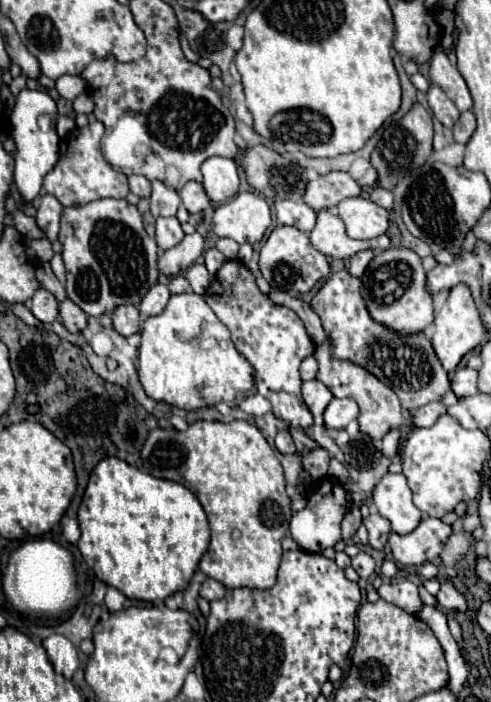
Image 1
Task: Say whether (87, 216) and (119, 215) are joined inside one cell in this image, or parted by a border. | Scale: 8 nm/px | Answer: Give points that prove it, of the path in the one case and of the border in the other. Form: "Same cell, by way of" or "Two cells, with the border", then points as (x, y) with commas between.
Same cell, by way of (103, 208)

